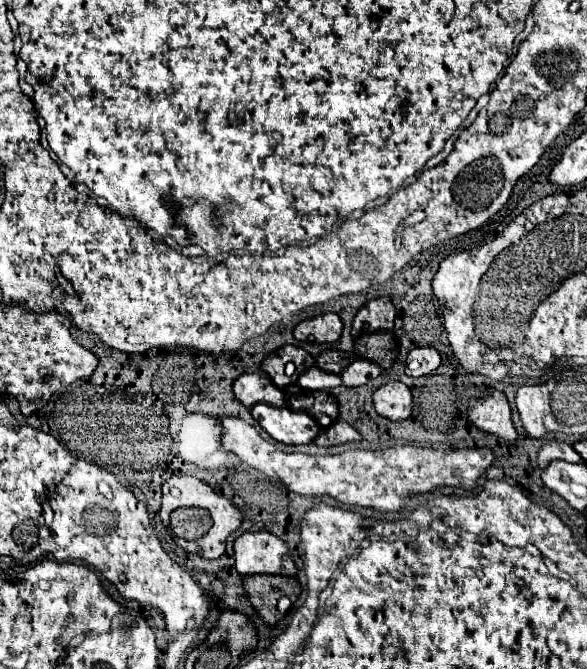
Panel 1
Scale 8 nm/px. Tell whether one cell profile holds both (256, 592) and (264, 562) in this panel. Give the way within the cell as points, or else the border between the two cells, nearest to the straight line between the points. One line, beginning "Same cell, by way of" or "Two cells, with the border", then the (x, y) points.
Two cells, with the border (243, 576), (252, 576), (255, 574), (268, 574), (295, 577)

